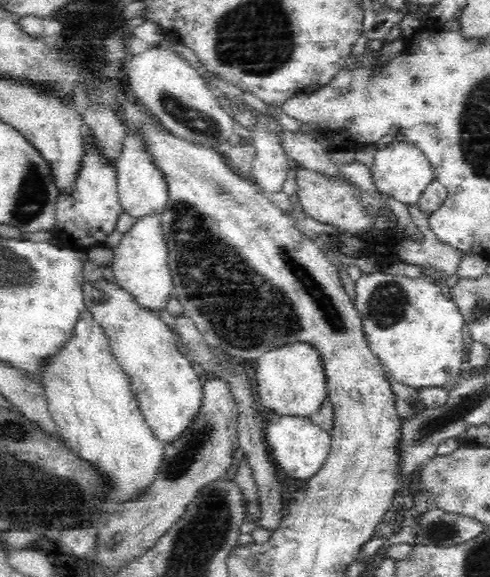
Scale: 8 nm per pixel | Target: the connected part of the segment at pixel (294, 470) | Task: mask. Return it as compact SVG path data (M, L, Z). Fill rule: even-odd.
M279 416L264 429L270 456L288 477L295 480L311 480L323 468L331 451L332 435L313 423L309 417Z

